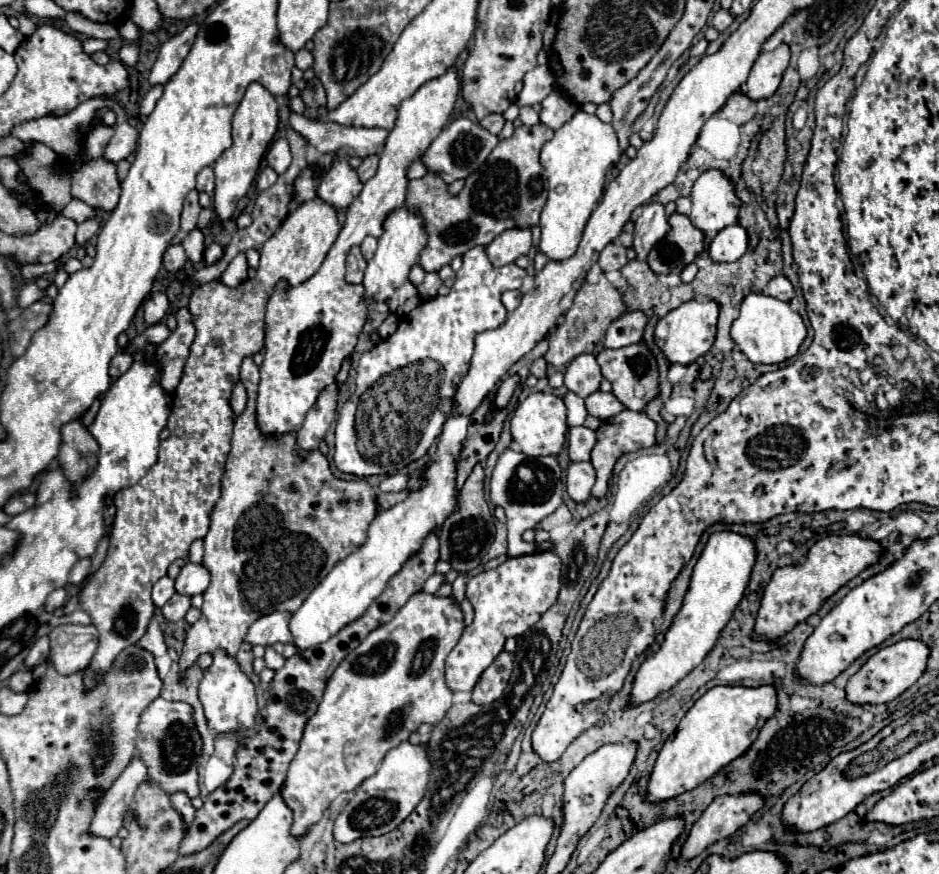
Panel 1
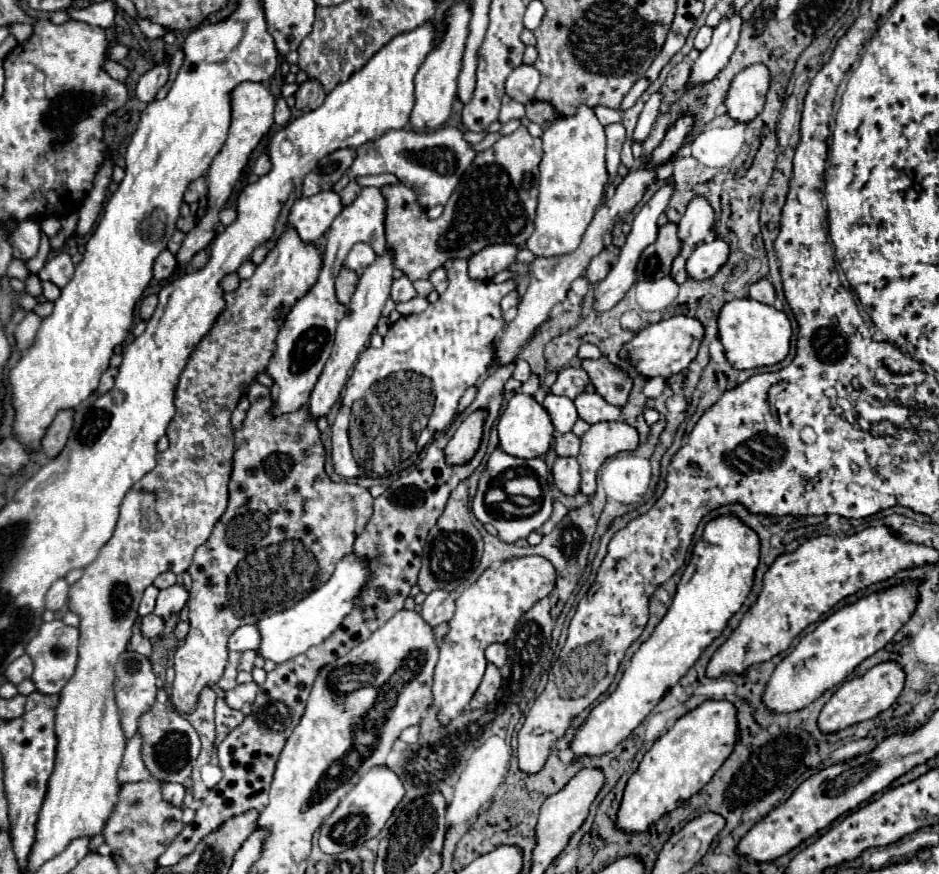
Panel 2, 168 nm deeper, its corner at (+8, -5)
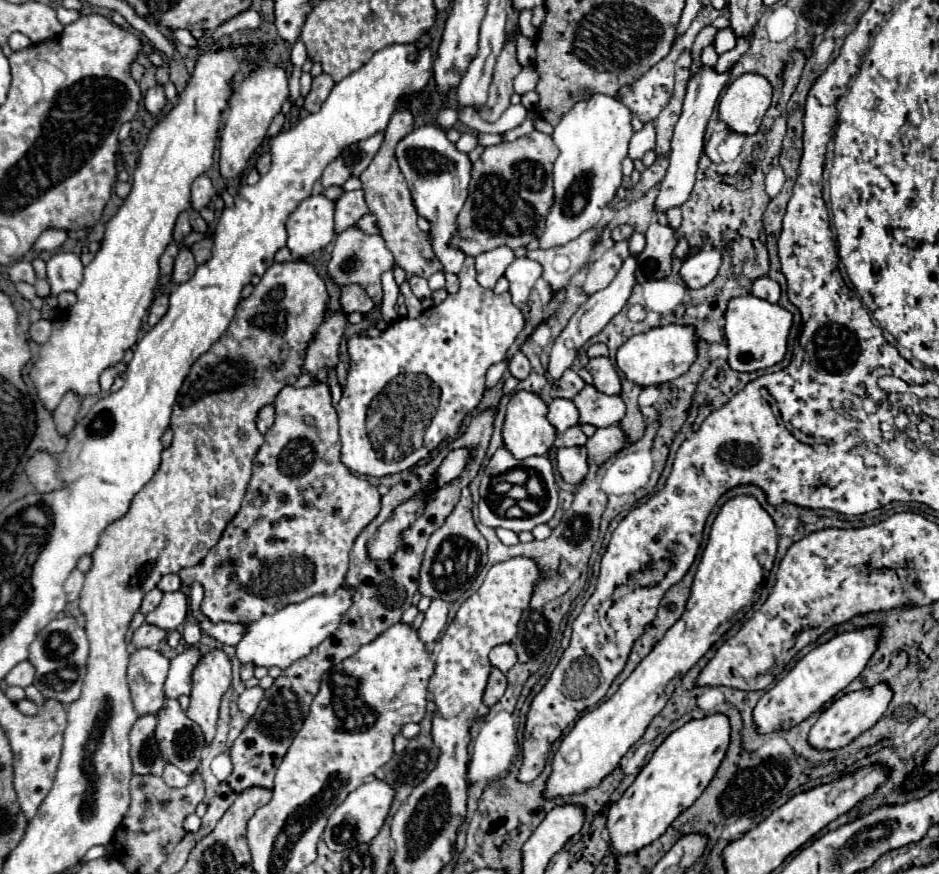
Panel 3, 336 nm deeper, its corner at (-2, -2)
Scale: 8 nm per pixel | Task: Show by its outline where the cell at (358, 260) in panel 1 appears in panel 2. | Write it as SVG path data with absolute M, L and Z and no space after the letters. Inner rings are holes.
M342 267L340 275L336 277L336 297L342 305L348 305L354 291L356 291L356 283L358 283L358 275L346 267Z

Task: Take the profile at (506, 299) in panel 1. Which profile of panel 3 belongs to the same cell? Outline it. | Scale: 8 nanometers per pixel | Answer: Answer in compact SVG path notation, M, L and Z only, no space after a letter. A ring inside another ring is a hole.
M516 258L510 264L510 268L506 268L504 276L510 282L510 294L512 294L512 302L516 306L528 298L534 282L540 278L540 274L542 274L542 266L530 258Z

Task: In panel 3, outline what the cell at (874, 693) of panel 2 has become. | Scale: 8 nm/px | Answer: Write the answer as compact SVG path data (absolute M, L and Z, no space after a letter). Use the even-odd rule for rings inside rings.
M878 682L878 684L870 686L870 688L862 688L862 690L844 694L842 698L834 700L832 706L828 706L820 714L818 722L812 726L810 736L808 736L810 744L814 748L828 748L828 750L834 750L834 748L850 744L858 734L862 734L864 730L872 728L882 718L882 714L886 712L892 696L894 696L894 692L892 692L892 688L886 682Z

